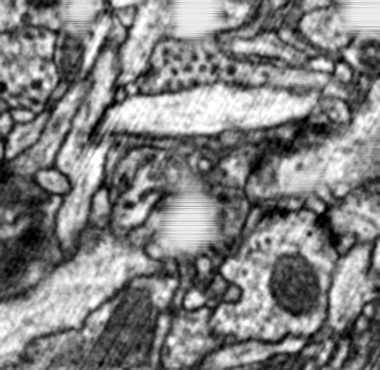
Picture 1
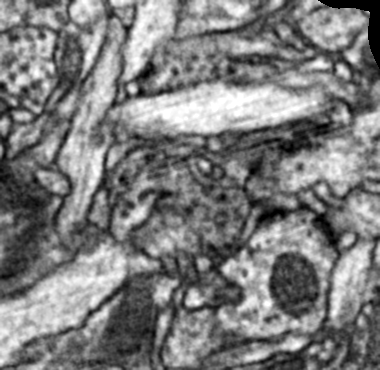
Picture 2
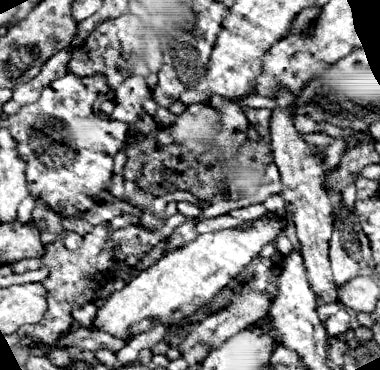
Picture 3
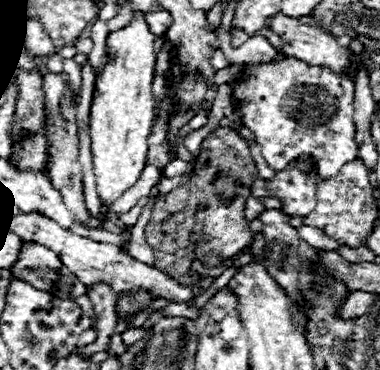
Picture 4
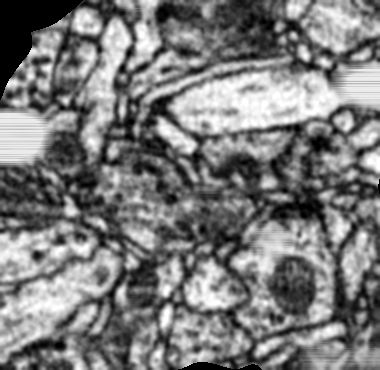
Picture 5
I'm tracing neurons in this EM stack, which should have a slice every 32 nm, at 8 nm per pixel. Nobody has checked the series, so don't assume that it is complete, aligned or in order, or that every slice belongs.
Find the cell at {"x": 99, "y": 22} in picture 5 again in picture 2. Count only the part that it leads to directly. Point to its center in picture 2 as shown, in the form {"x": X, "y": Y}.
{"x": 89, "y": 5}

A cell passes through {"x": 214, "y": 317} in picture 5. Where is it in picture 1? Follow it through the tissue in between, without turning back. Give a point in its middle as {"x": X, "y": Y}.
{"x": 190, "y": 338}

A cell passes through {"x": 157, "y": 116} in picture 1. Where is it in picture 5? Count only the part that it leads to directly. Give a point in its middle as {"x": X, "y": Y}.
{"x": 258, "y": 100}

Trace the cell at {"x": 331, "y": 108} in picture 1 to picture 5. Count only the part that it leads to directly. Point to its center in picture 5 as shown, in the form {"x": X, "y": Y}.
{"x": 345, "y": 121}

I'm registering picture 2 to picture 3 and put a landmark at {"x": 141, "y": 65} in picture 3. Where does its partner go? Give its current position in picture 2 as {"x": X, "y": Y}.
{"x": 180, "y": 314}

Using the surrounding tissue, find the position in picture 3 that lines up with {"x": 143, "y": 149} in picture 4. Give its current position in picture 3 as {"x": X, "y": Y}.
{"x": 191, "y": 244}

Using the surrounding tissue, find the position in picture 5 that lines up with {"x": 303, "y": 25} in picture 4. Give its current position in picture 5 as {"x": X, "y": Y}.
{"x": 370, "y": 262}

